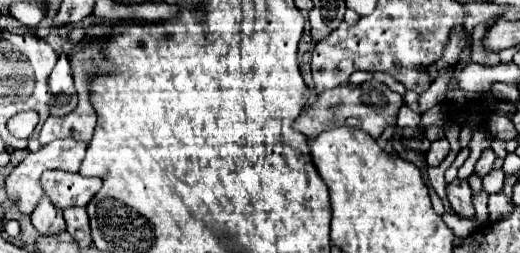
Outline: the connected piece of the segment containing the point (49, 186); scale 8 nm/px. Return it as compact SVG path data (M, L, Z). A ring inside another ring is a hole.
M46 170L42 174L42 188L58 208L86 206L92 196L102 188L100 178L86 178L78 172Z

